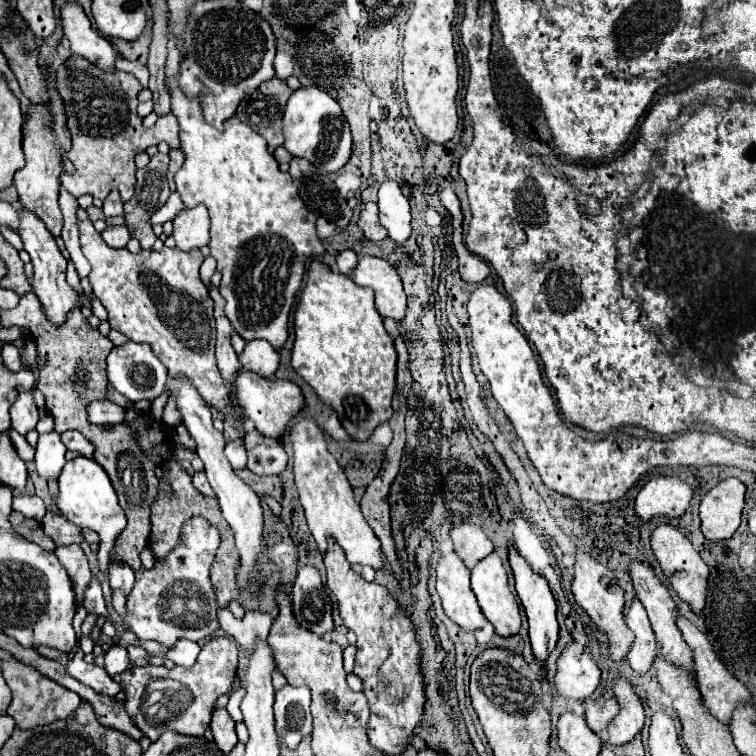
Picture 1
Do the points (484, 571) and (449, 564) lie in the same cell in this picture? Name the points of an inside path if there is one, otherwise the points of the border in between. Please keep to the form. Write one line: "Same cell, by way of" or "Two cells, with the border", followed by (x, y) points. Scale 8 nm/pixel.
Two cells, with the border (471, 570), (472, 589), (474, 590), (478, 603), (482, 608), (482, 613), (484, 613), (486, 619), (488, 619), (489, 622)

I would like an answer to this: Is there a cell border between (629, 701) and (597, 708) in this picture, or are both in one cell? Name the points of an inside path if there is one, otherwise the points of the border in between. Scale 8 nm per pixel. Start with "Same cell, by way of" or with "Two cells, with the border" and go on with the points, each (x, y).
Two cells, with the border (605, 734), (607, 732), (608, 725), (612, 722), (612, 719), (615, 719), (618, 716), (618, 713), (620, 713), (619, 701), (611, 694)

